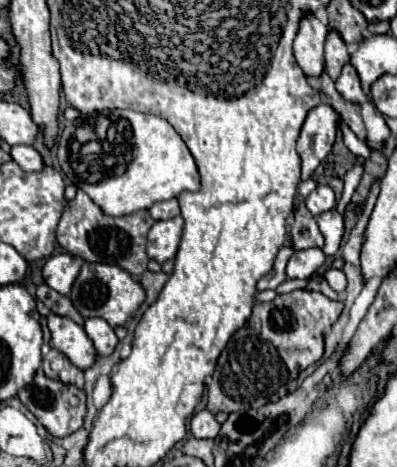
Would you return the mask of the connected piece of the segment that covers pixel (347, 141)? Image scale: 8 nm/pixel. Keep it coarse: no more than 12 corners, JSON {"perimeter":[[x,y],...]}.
{"perimeter":[[342,120],[344,145],[353,154],[367,160],[371,150]]}

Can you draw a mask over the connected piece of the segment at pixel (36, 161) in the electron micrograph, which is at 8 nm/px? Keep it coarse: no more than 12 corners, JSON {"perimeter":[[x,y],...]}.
{"perimeter":[[30,145],[10,155],[24,171],[44,169],[42,155]]}

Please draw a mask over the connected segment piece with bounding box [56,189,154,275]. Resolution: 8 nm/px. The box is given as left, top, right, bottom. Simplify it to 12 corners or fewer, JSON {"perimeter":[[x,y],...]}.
{"perimeter":[[82,189],[56,229],[84,261],[142,275],[146,209],[110,217]]}

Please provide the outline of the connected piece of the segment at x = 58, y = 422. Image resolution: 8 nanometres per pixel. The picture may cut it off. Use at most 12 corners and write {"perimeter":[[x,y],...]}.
{"perimeter":[[38,371],[28,411],[52,437],[82,427],[86,395]]}

